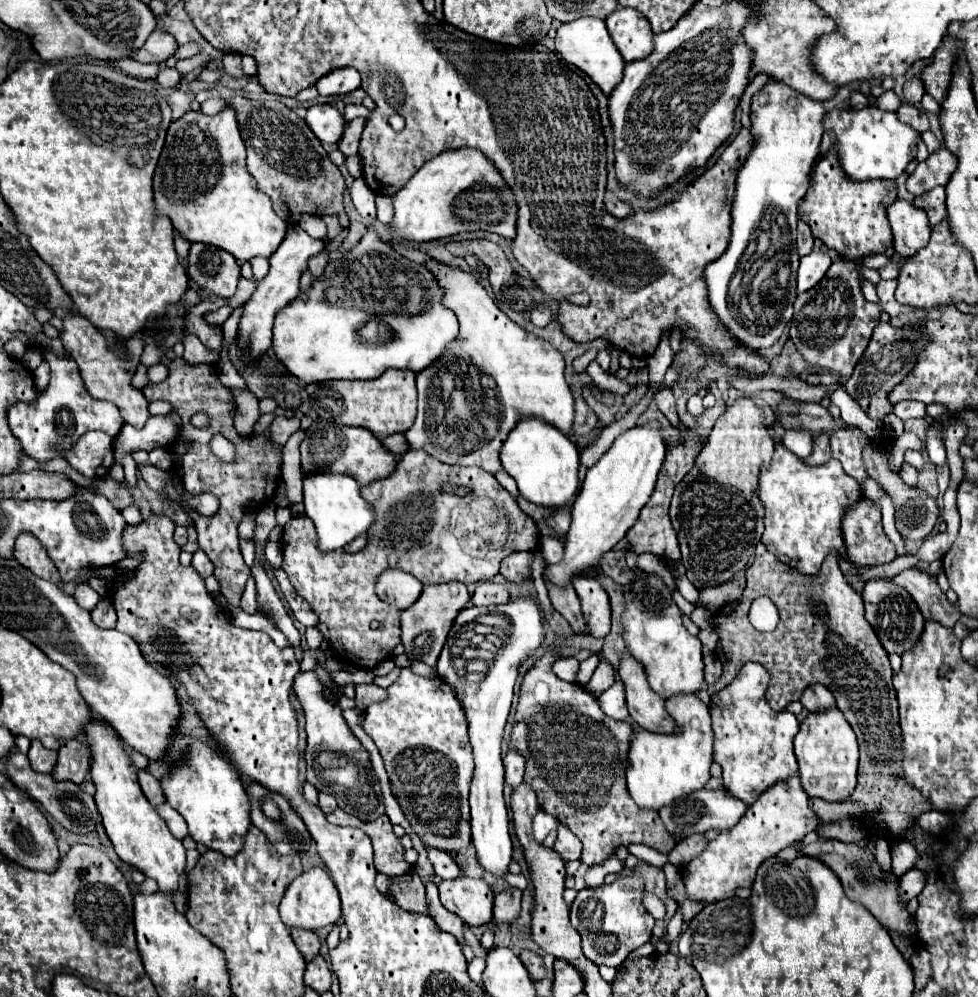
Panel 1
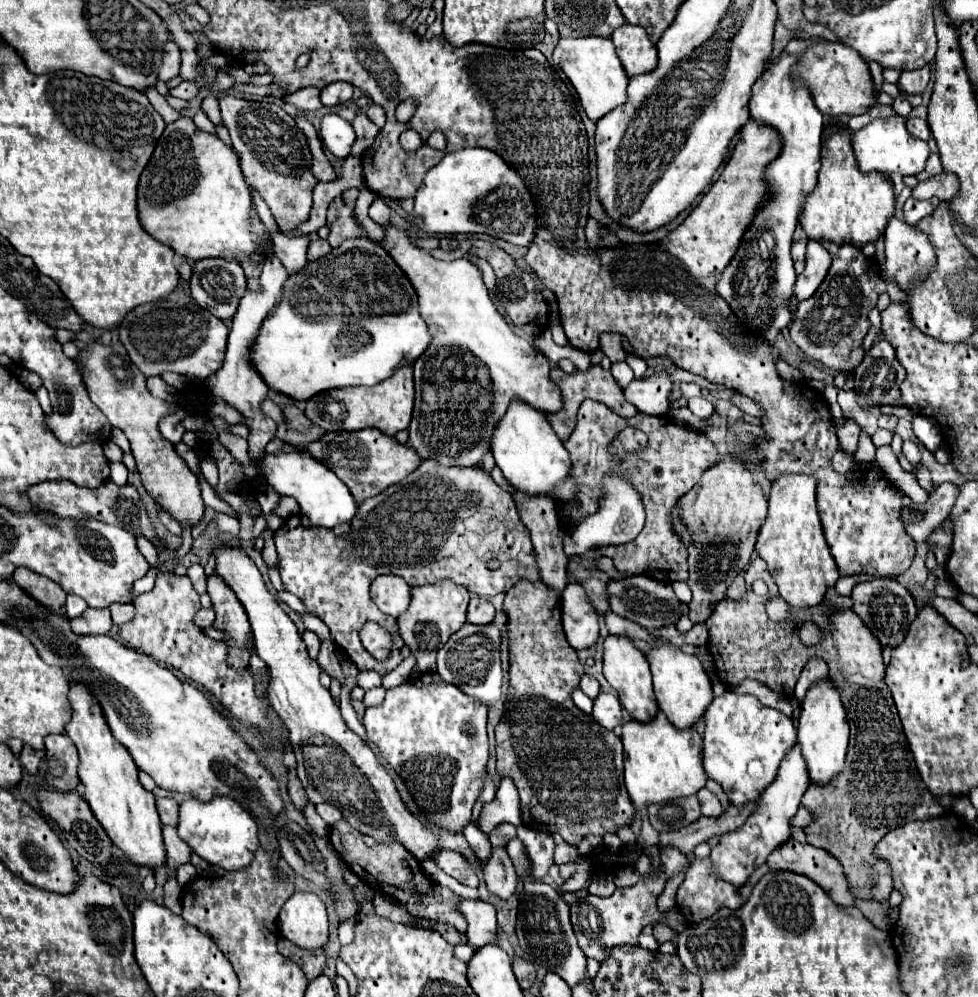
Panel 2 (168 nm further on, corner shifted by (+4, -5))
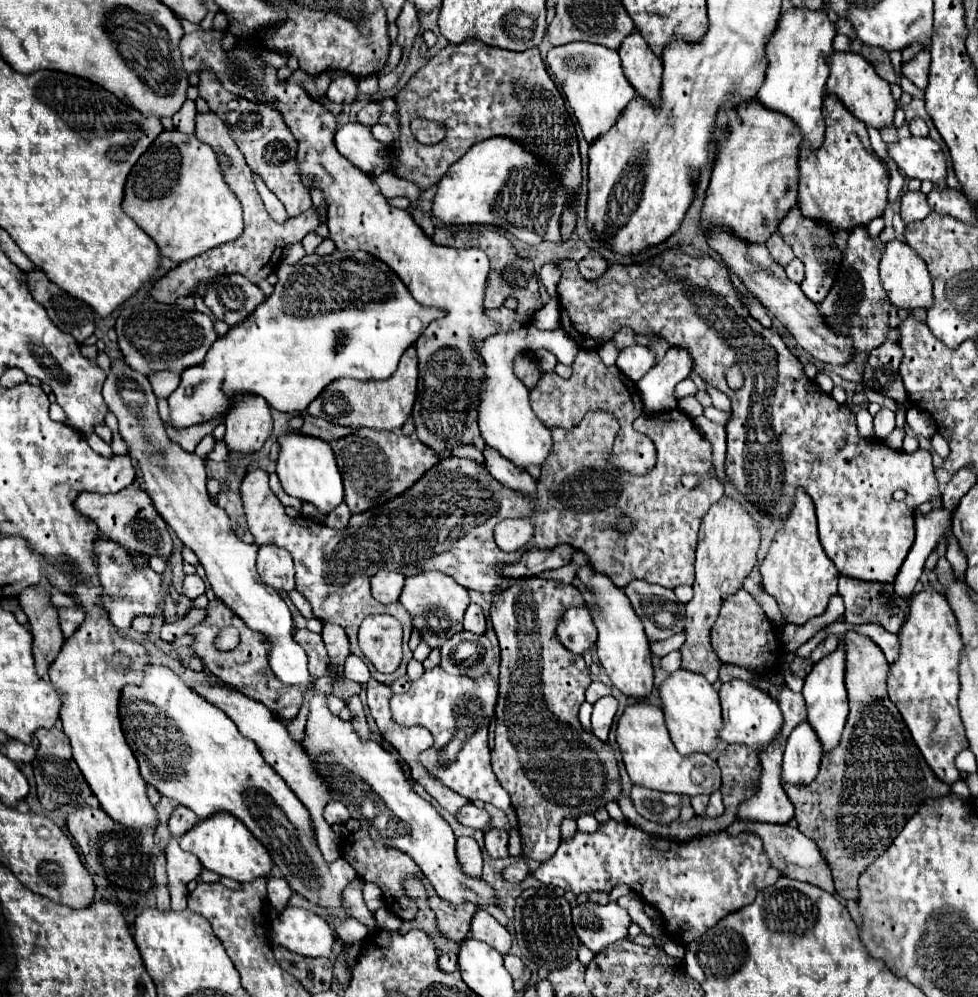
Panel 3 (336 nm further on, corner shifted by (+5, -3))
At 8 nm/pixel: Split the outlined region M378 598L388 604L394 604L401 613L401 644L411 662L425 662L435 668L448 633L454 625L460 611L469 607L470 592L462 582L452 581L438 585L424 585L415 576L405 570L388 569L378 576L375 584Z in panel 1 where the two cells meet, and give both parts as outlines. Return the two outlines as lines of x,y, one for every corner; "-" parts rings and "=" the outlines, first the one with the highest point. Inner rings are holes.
388,569
378,576
375,592
378,598
394,604
401,611
406,610
418,600
424,584
405,570
=
452,581
438,585
424,585
418,600
401,613
401,644
411,662
425,662
435,668
448,633
454,625
460,611
469,607
470,592
462,582

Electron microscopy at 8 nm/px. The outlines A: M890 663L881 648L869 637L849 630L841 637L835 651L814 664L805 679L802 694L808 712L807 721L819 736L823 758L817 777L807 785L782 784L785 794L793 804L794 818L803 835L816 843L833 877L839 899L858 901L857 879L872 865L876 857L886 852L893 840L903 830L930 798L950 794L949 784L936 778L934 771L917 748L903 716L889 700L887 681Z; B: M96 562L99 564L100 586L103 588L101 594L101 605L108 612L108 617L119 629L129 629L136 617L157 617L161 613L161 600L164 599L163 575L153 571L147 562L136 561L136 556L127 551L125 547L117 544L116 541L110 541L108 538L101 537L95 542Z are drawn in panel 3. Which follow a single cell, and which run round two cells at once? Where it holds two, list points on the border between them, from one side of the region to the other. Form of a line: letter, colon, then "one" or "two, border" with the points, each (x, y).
A: two, border (841, 640), (845, 651), (844, 685), (847, 693), (848, 712), (838, 743), (824, 754)
B: one

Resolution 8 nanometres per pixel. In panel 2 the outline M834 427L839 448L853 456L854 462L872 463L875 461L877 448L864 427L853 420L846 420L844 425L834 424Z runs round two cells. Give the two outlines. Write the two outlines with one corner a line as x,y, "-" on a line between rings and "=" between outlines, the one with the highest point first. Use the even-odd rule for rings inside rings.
846,420
844,425
834,424
834,427
841,451
851,456
855,455
856,450
858,450
861,426
853,420
=
861,427
861,432
859,433
858,450
856,450
855,455
853,455
854,462
856,463
872,463
875,461
876,447
872,442
872,438
865,431
864,427

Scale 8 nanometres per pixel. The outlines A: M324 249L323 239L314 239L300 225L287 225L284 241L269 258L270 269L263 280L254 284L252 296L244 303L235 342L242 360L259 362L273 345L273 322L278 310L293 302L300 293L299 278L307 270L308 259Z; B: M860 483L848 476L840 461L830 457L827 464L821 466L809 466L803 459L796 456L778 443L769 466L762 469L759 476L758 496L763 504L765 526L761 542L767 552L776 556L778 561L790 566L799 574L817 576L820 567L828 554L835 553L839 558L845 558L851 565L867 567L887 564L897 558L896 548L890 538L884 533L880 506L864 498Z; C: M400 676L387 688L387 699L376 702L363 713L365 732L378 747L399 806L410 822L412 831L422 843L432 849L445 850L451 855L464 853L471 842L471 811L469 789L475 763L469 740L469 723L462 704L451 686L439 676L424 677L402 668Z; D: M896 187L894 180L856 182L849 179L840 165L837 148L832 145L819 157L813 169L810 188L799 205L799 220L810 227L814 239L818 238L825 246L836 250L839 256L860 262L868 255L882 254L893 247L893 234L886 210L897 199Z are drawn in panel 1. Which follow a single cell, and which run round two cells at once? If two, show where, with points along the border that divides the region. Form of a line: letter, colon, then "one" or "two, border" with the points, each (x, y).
A: one
B: two, border (862, 496), (850, 505), (840, 518), (839, 527), (845, 549), (844, 557)
C: one
D: one

